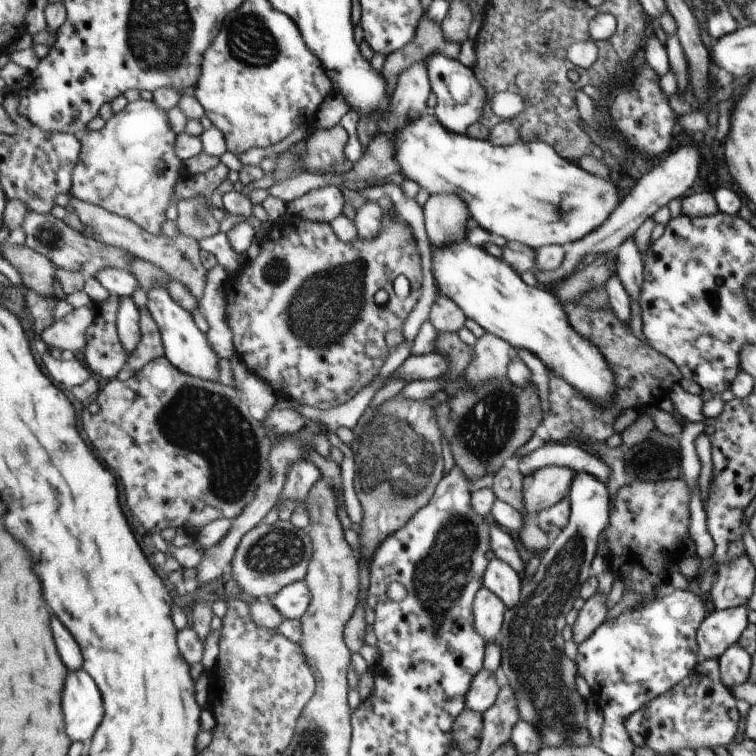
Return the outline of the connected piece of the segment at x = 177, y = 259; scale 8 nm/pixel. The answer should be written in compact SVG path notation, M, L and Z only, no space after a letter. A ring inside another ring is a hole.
M70 196L70 206L73 207L75 213L79 216L81 223L85 226L85 235L104 244L115 246L129 252L136 258L141 258L145 262L155 264L157 268L161 268L171 279L181 280L197 296L197 300L203 298L205 294L205 286L207 286L207 270L201 262L201 246L200 242L195 238L185 235L159 237L155 239L155 234L150 234L127 218L118 216L117 214L108 212L101 206L79 200Z

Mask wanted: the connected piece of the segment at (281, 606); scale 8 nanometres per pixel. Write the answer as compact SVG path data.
M301 581L287 584L277 594L269 598L273 608L284 619L299 619L309 605L308 587Z

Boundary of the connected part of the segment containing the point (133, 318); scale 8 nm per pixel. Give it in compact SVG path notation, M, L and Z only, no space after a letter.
M119 296L118 306L115 308L117 317L118 334L129 357L133 350L137 350L141 342L141 316L140 310L135 306L131 296Z

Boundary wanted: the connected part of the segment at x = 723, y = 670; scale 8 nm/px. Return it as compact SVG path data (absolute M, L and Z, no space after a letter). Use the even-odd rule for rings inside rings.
M737 642L727 646L716 662L723 686L735 686L748 680L751 660Z

